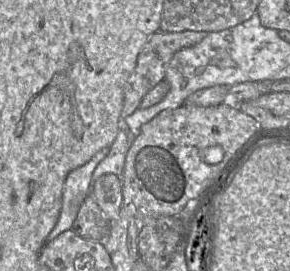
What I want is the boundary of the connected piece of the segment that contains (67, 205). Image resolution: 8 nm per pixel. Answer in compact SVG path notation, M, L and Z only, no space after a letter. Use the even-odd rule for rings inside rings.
M102 149L87 163L69 172L63 185L60 215L57 224L49 233L47 241L53 240L64 231L71 230L82 203L90 194L92 174L107 153L108 149Z

